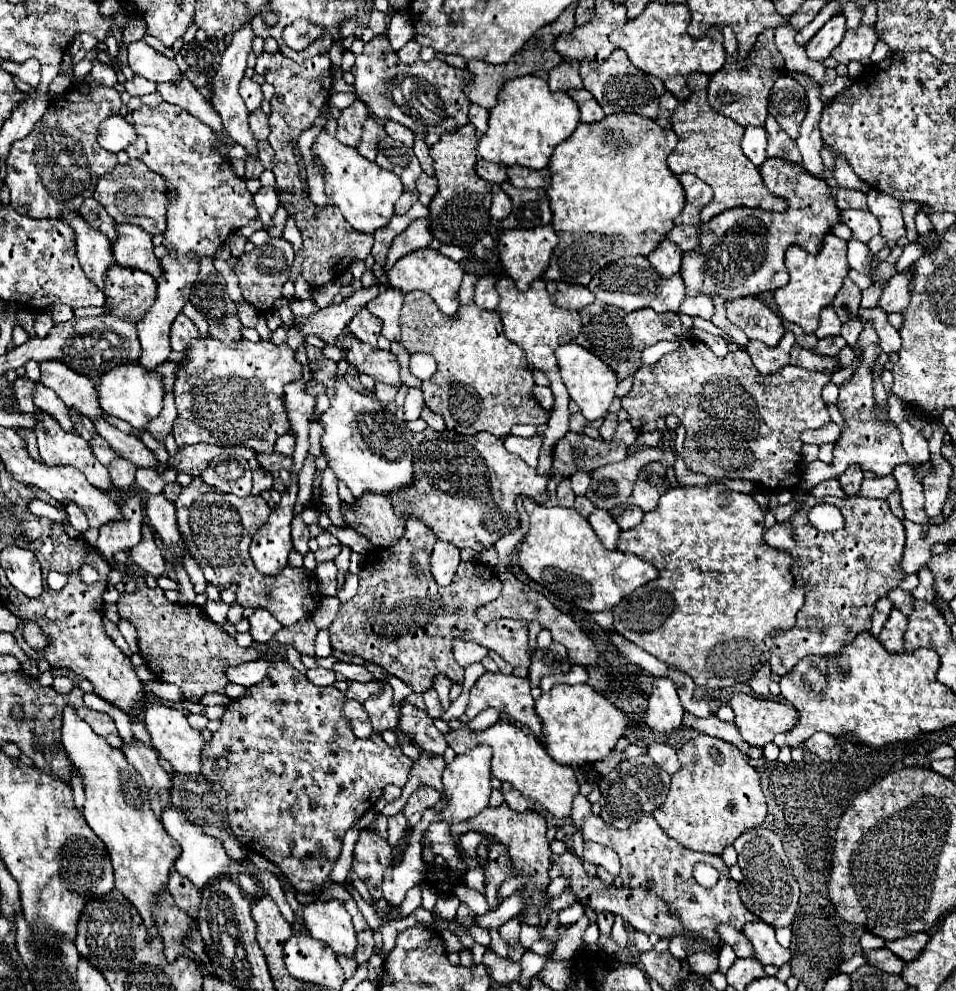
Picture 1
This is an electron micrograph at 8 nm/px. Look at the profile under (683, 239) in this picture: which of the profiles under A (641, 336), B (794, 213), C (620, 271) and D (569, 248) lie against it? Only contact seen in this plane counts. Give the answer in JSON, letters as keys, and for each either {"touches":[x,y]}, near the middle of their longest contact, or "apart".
{"A":"apart","B":{"touches":[699,241]},"C":"apart","D":{"touches":[669,231]}}

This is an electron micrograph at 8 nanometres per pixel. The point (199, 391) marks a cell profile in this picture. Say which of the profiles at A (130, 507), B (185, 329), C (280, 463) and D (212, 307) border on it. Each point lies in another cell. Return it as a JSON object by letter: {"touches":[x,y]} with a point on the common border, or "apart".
{"A":"apart","B":{"touches":[190,343]},"C":{"touches":[266,452]},"D":{"touches":[222,342]}}

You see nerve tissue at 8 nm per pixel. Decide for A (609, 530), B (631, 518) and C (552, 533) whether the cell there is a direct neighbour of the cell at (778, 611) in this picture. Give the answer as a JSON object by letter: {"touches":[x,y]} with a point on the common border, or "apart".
{"A":{"touches":[618,539]},"B":{"touches":[635,525]},"C":{"touches":[641,585]}}

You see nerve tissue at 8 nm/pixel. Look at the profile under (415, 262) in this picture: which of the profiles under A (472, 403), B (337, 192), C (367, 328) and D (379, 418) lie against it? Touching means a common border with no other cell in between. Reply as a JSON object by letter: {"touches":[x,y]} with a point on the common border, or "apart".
{"A":{"touches":[432,299]},"B":"apart","C":"apart","D":"apart"}

